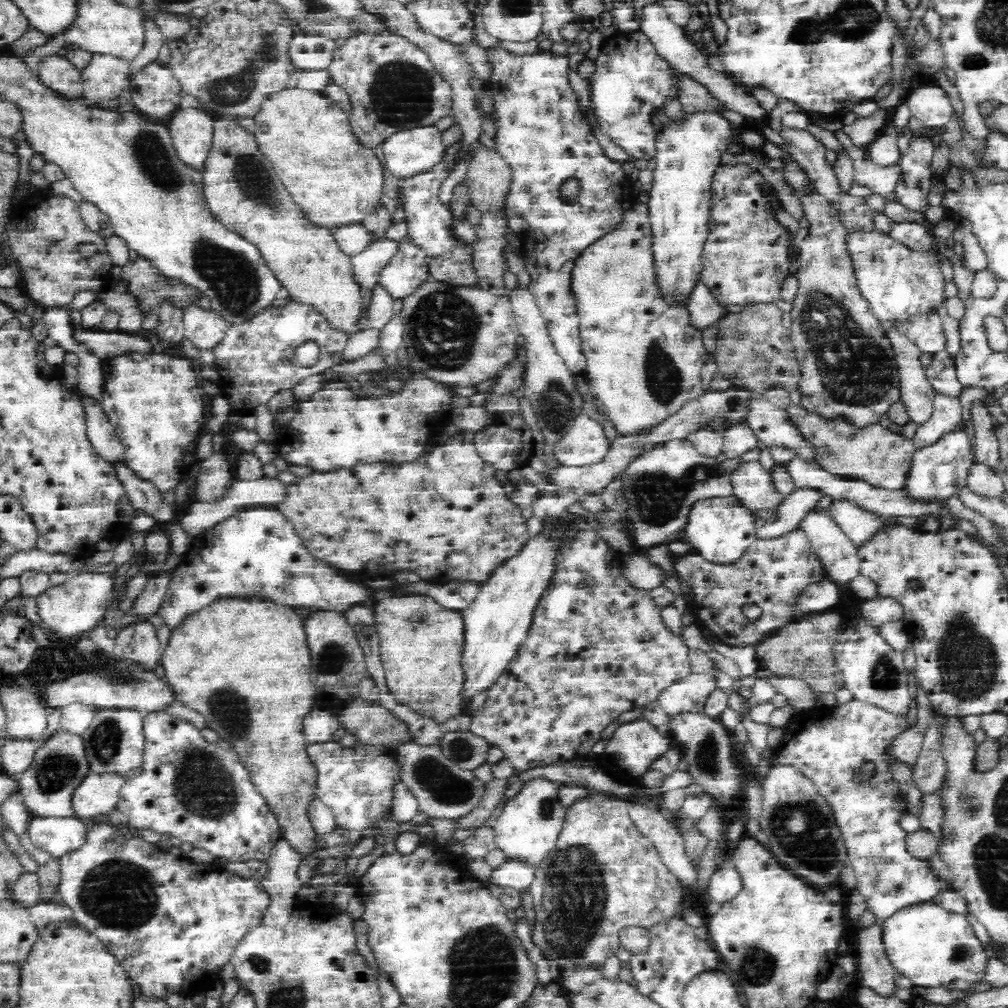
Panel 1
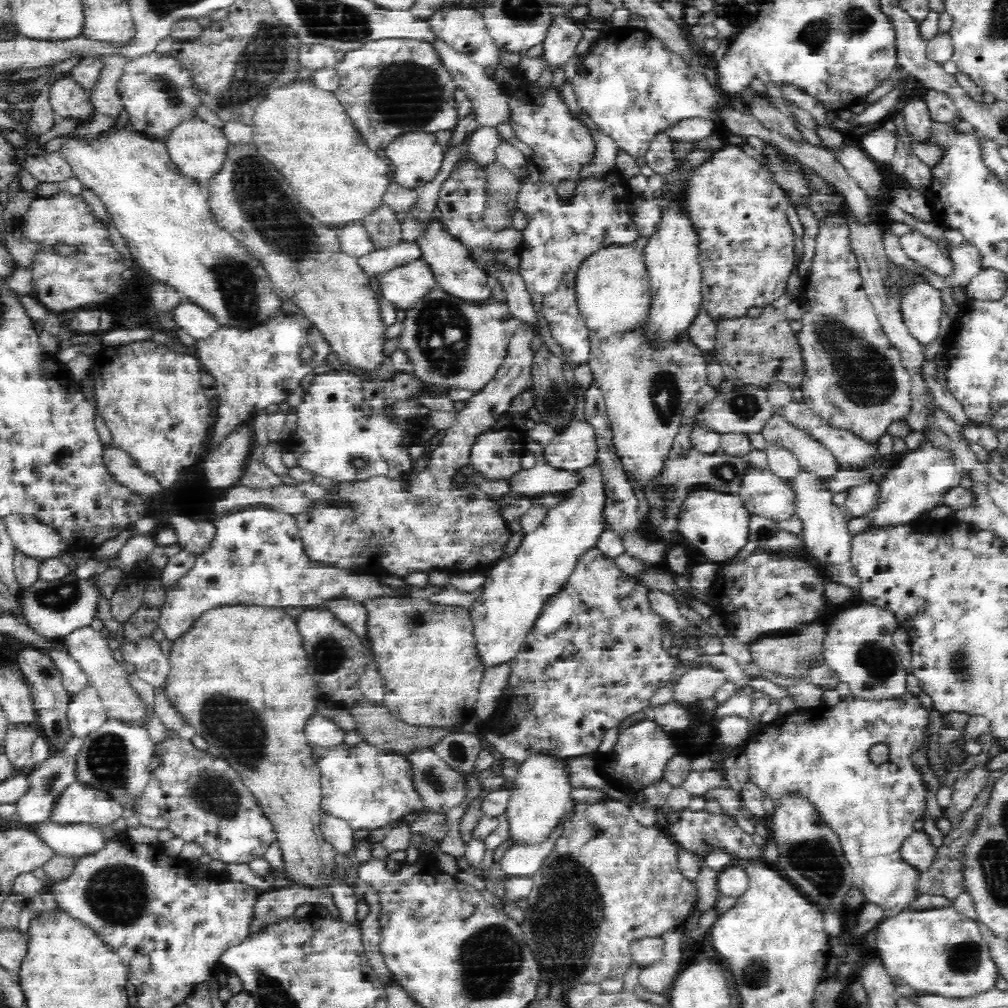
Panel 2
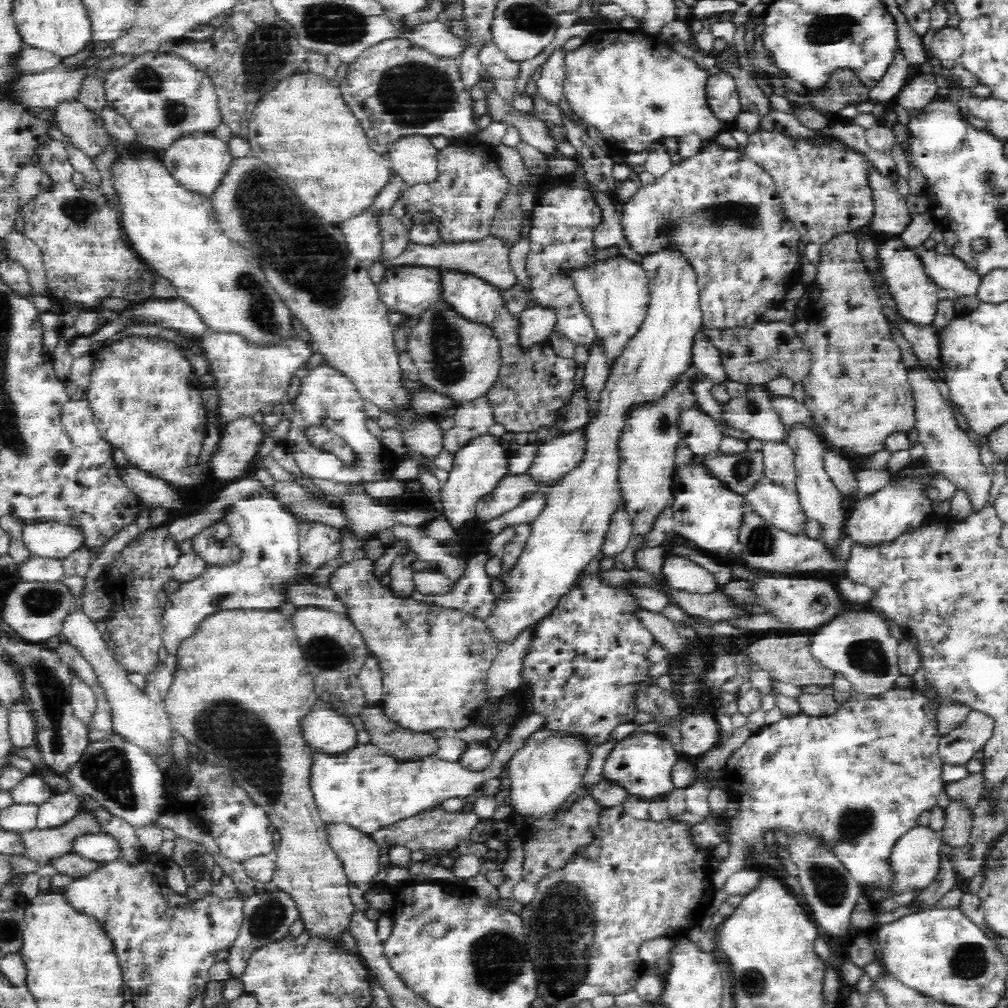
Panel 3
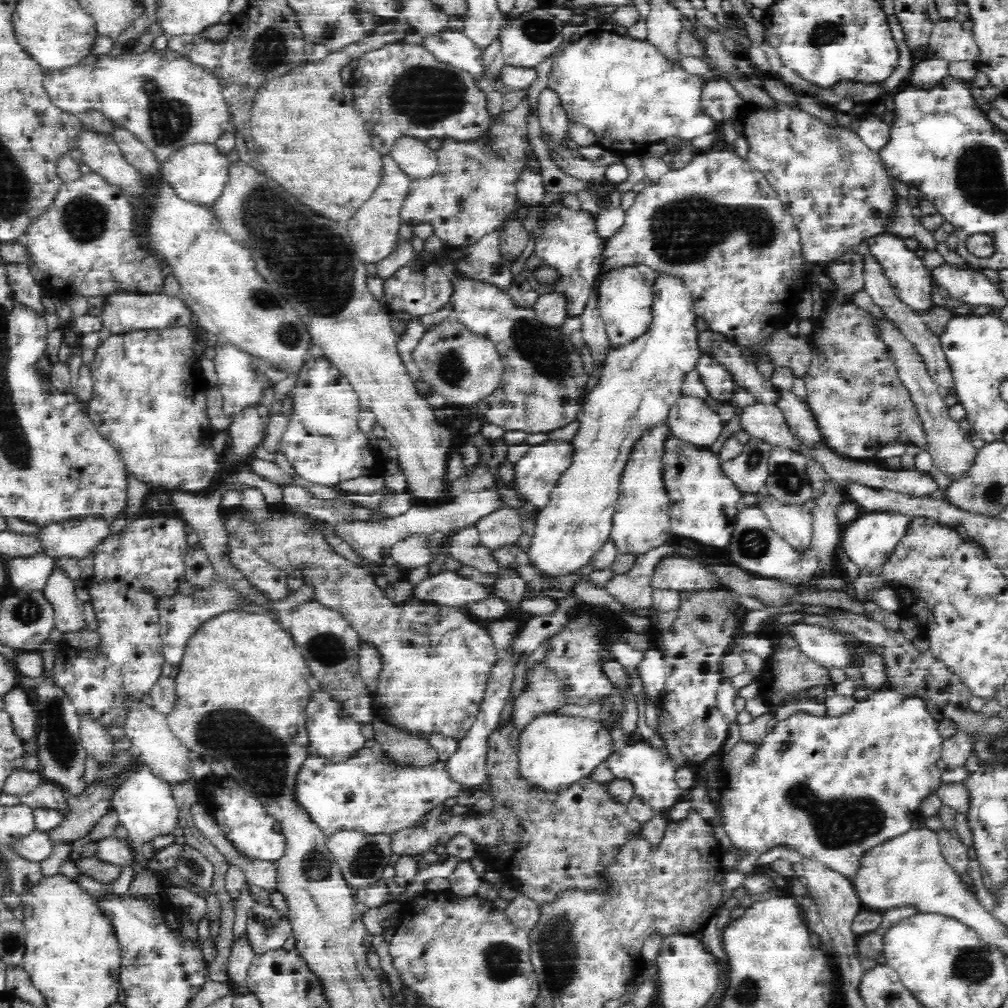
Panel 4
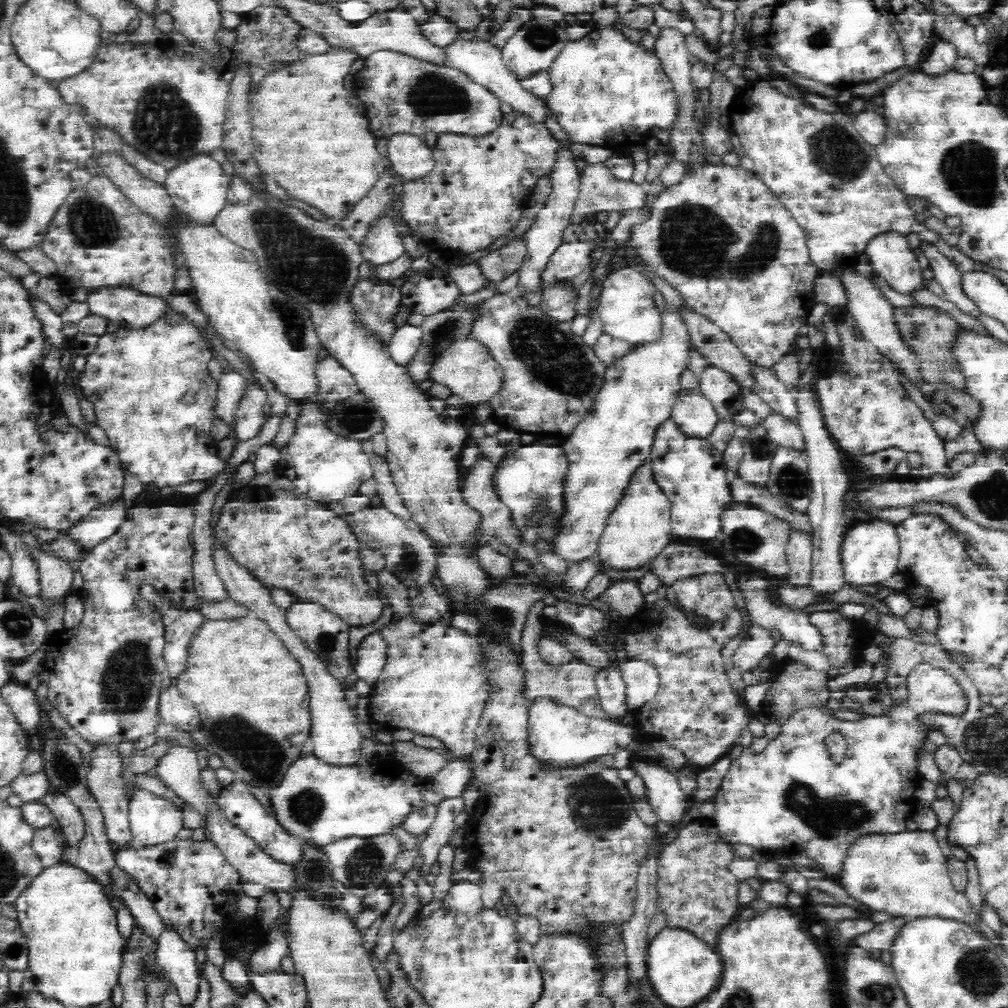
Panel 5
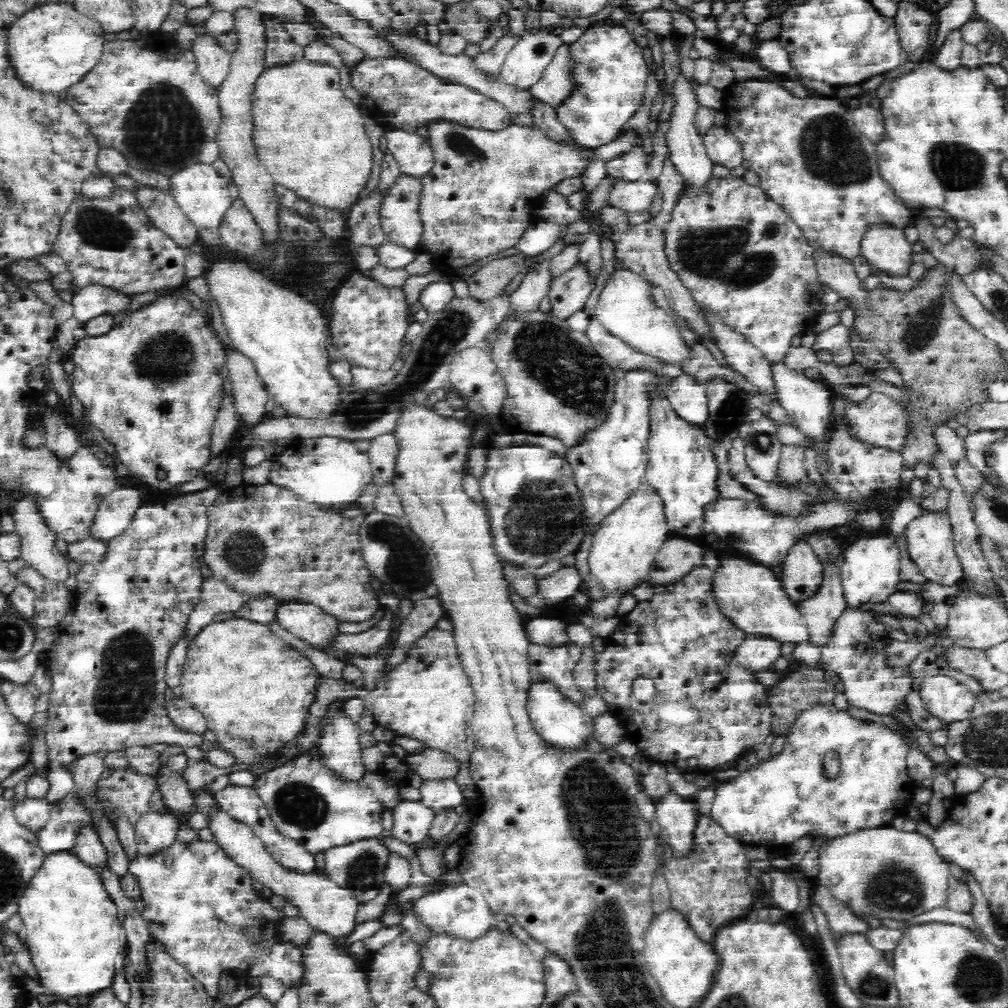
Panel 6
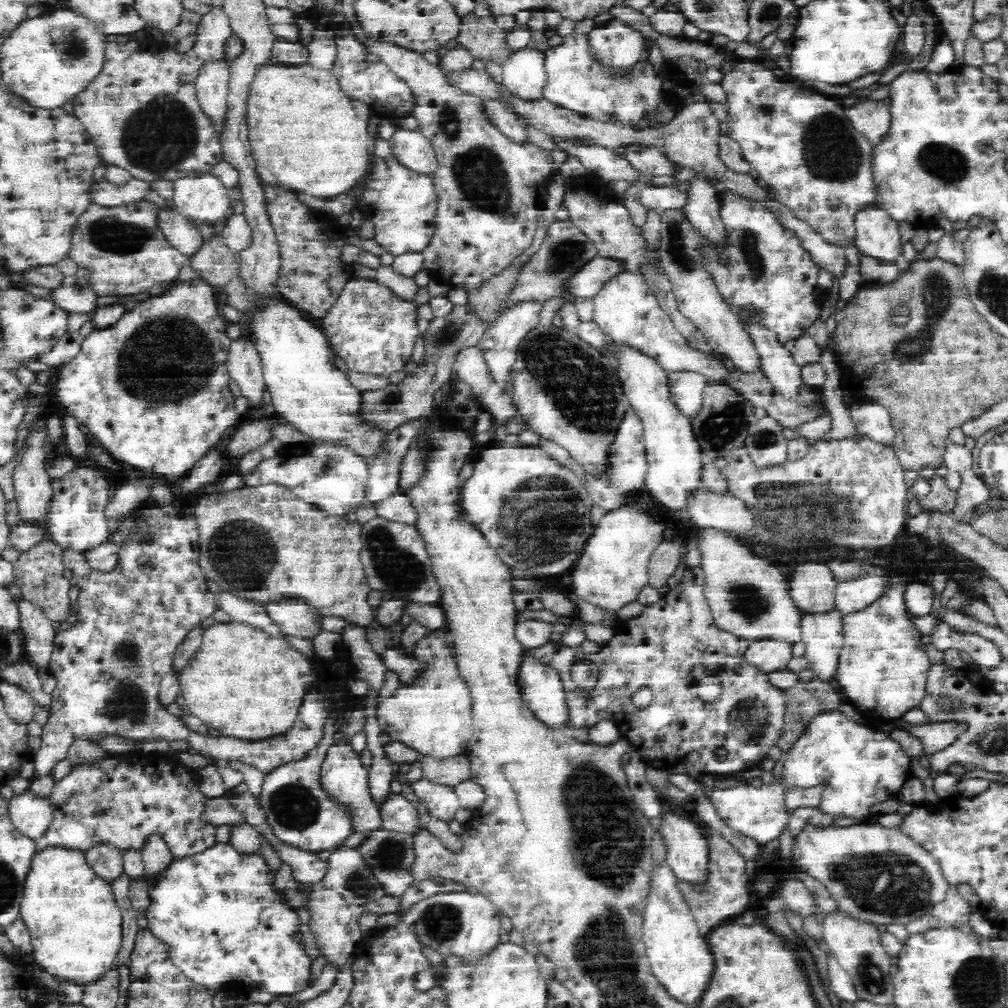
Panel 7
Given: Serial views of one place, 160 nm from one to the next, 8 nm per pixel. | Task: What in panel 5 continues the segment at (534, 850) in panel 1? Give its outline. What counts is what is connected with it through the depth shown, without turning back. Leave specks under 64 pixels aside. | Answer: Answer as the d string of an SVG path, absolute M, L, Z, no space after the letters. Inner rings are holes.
M538 698L528 710L528 748L534 760L550 772L564 772L568 768L582 768L598 756L618 754L633 741L636 728L615 723L610 719L586 716L574 708L554 704L547 698Z

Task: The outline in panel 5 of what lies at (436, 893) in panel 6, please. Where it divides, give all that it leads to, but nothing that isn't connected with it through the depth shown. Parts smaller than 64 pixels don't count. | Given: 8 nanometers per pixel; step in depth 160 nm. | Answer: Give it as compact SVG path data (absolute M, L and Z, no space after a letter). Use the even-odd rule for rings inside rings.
M458 878L456 884L452 884L442 900L442 906L450 907L454 911L474 914L483 907L480 885L470 882L468 879Z

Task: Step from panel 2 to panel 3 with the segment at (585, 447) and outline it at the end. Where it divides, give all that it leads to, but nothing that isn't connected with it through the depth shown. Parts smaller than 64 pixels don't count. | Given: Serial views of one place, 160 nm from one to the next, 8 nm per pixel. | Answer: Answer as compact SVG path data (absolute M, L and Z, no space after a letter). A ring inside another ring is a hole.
M576 428L567 434L559 434L550 442L538 445L536 456L528 474L537 482L554 486L580 465L586 454L586 429Z

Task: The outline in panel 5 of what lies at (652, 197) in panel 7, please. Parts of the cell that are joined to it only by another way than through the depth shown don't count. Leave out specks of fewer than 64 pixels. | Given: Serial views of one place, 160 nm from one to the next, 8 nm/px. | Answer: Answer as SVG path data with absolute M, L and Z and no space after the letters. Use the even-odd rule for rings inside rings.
M586 161L579 179L579 195L574 202L572 216L568 220L572 224L581 224L586 215L590 213L636 210L642 208L644 204L646 186L638 185L632 180L618 180L603 162L590 163Z

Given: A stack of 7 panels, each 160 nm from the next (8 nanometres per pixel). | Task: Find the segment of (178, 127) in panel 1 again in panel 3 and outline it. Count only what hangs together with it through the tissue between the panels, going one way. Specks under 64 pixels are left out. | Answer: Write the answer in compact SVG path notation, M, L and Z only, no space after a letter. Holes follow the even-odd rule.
M194 131L172 141L172 144L162 150L161 159L178 183L210 198L234 158L228 143L216 138L212 132Z

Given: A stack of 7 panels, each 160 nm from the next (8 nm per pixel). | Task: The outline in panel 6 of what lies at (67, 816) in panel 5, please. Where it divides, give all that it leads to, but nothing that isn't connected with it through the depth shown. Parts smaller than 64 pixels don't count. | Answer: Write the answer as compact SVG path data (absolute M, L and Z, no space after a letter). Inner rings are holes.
M82 823L75 830L75 843L71 848L71 852L89 867L107 866L104 847L93 825Z

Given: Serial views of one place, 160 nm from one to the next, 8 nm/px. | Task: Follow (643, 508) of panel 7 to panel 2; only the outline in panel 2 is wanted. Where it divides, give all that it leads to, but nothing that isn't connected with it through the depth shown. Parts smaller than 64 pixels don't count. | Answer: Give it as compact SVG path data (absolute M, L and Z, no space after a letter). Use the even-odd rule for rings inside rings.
M640 233L631 243L614 243L601 248L580 264L575 276L577 307L588 329L590 343L587 365L592 371L594 384L603 394L615 452L628 477L640 485L650 484L660 474L666 458L672 452L673 440L678 434L686 406L698 392L697 388L707 381L704 351L696 347L687 331L663 343L656 343L655 336L648 332L651 288L644 255L648 239L648 236Z

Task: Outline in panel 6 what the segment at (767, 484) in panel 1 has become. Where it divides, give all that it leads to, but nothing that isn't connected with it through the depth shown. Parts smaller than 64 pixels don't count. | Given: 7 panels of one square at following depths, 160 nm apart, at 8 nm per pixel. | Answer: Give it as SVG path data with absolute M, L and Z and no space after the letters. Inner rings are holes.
M802 540L793 544L782 564L780 582L792 602L804 602L816 592L822 580L821 560Z

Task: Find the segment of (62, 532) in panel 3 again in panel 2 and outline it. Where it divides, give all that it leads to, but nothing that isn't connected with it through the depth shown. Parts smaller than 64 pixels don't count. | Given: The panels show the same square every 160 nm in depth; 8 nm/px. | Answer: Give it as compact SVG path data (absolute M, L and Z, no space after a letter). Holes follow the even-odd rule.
M8 514L3 520L7 534L20 554L42 561L54 558L58 553L70 552L56 532L37 522L34 516Z

